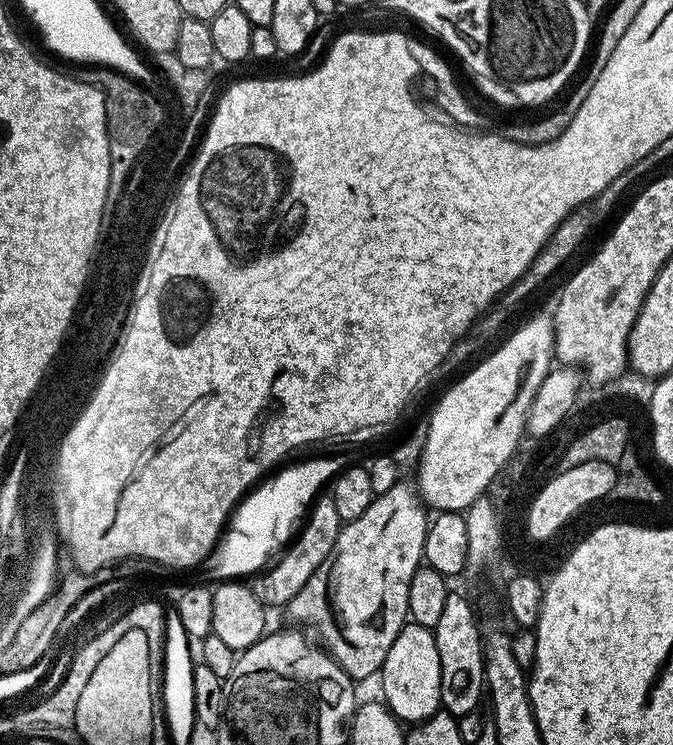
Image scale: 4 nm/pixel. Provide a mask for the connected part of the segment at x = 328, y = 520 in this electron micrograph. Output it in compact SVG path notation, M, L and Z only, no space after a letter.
M321 495L311 505L310 511L307 513L306 519L302 524L302 532L304 528L304 548L298 549L293 556L286 557L281 564L273 563L267 570L261 571L253 579L257 580L251 581L252 593L265 606L272 607L273 604L274 607L283 609L292 601L294 594L298 594L298 590L302 590L304 583L312 576L312 571L327 561L328 556L334 550L334 542L338 538L341 527L342 521L338 518L338 509L334 507L331 495Z

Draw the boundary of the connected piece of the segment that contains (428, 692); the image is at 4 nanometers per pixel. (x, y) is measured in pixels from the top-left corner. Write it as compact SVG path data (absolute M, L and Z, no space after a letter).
M405 624L398 638L394 638L394 646L390 646L390 654L386 654L386 662L378 673L379 680L384 687L383 703L388 705L397 721L405 725L418 725L441 711L440 663L435 631L423 628L421 624Z

